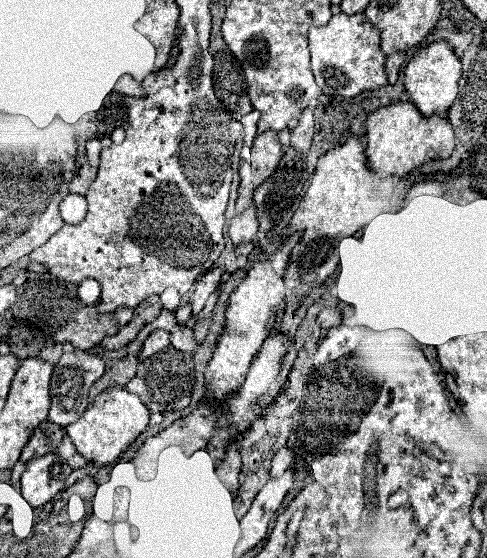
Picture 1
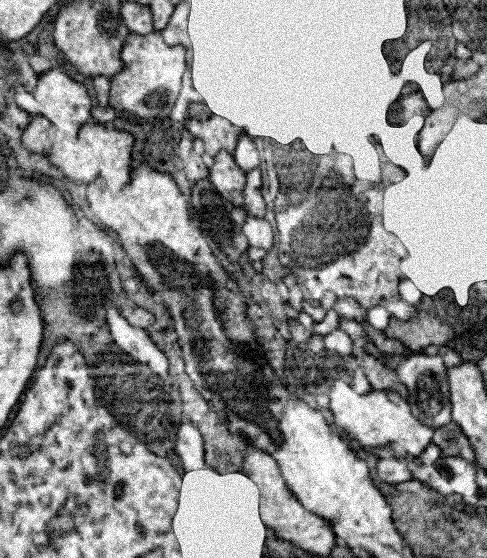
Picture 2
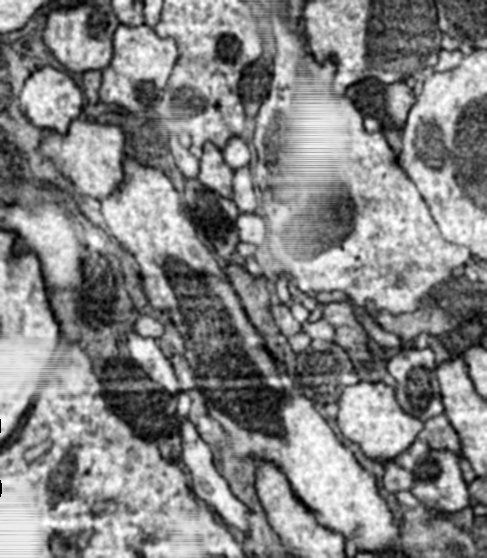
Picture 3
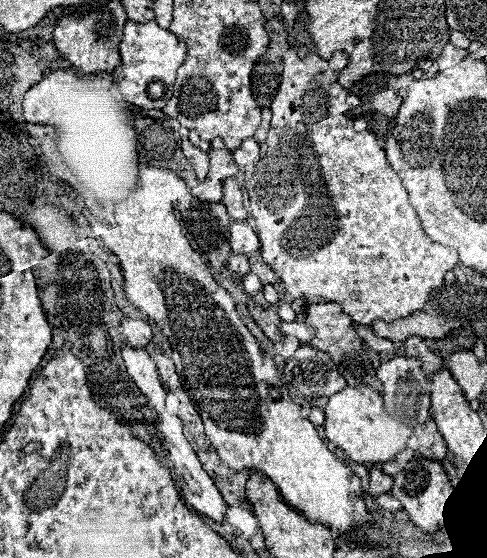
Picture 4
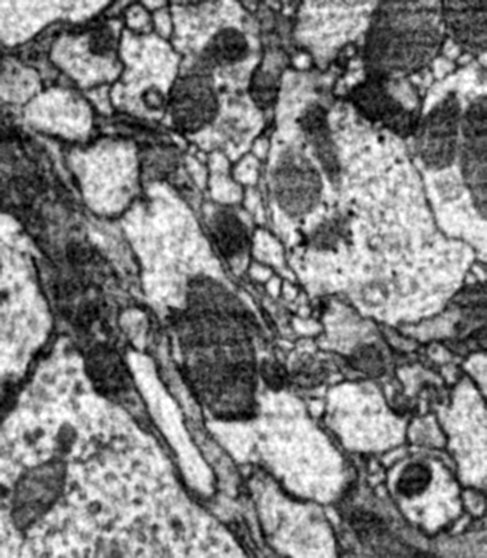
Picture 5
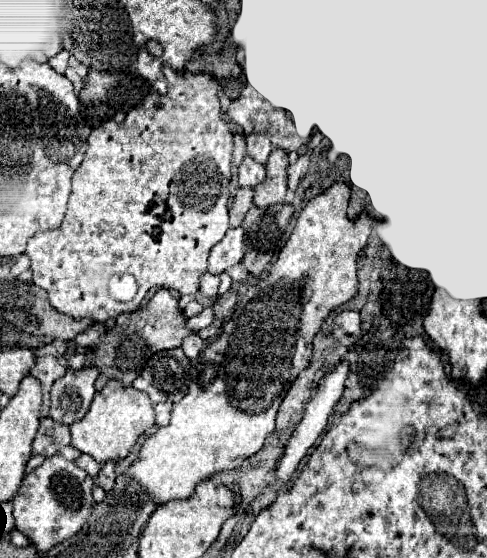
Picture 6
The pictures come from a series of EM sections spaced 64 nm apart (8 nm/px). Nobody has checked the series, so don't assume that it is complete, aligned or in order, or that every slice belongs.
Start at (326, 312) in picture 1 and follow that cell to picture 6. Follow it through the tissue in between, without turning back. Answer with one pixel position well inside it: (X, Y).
(347, 329)

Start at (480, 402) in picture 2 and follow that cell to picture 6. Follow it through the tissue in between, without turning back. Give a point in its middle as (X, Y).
(9, 447)

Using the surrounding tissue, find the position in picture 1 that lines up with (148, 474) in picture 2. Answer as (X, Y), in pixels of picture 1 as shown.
(325, 474)

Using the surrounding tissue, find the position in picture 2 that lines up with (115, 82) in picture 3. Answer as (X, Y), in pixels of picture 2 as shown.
(125, 91)

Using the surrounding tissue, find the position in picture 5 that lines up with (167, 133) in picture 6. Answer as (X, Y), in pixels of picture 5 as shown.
(329, 137)

